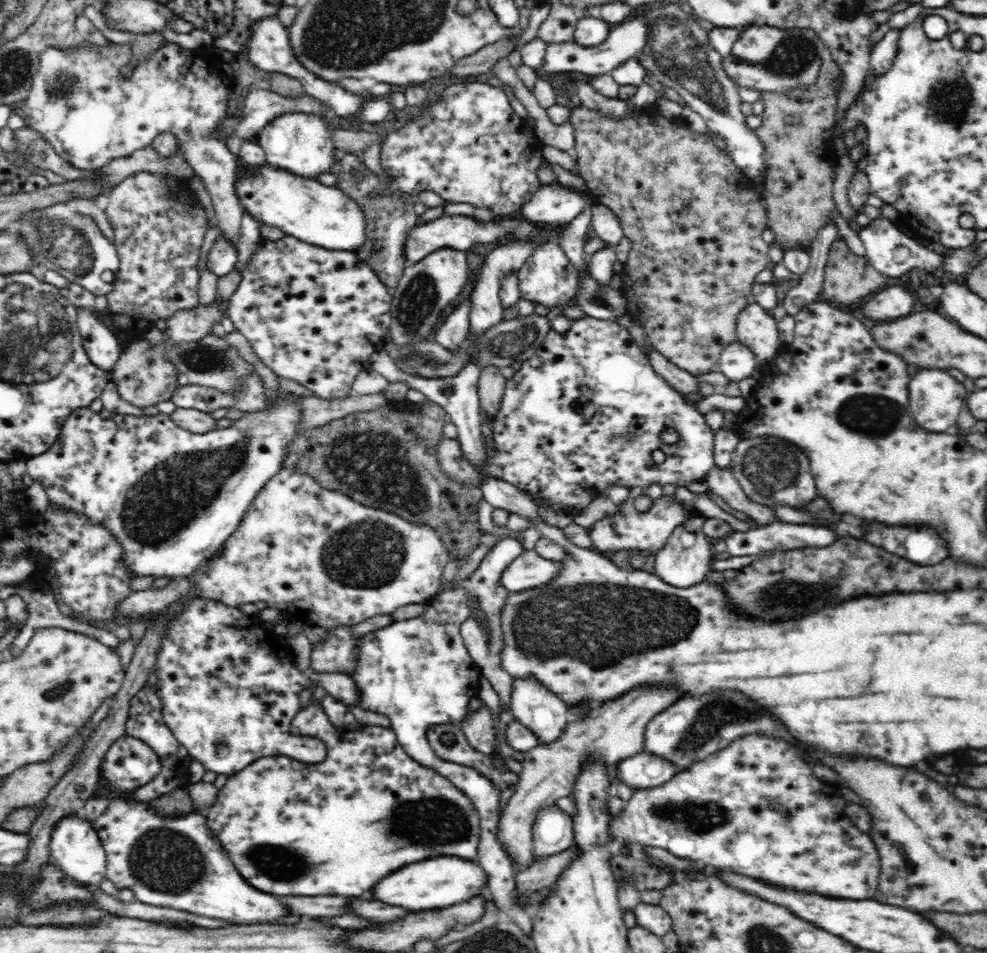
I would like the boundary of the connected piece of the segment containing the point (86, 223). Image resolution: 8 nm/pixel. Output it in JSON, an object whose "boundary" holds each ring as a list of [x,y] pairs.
{"boundary":[[[60,203],[44,210],[29,211],[12,227],[6,228],[4,233],[21,234],[26,239],[34,256],[34,264],[60,273],[69,282],[80,284],[96,297],[112,292],[115,280],[104,282],[100,276],[102,272],[112,271],[116,277],[120,271],[118,253],[114,243],[103,236],[92,217],[72,212]]]}

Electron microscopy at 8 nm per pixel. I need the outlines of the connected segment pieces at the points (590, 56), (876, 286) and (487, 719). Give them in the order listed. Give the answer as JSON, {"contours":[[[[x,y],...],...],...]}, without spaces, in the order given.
{"contours":[[[[645,14],[630,16],[629,19],[614,25],[604,42],[598,46],[586,47],[576,44],[573,40],[563,43],[547,43],[543,63],[535,70],[538,77],[553,72],[580,72],[583,75],[601,78],[603,74],[609,74],[617,66],[625,63],[629,58],[636,57],[646,45],[650,35],[650,25],[646,21]]],[[[839,238],[830,247],[820,297],[825,301],[852,304],[872,292],[881,290],[886,280],[888,280],[887,275],[875,270],[865,257],[852,253],[845,242]]],[[[485,704],[460,722],[464,737],[472,749],[490,755],[497,746],[492,714]]]]}

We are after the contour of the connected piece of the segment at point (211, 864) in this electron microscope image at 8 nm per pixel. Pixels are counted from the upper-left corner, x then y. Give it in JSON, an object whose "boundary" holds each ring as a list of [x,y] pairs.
{"boundary":[[[126,736],[116,741],[108,750],[100,764],[99,784],[106,785],[106,794],[95,792],[86,801],[81,815],[96,829],[106,853],[106,876],[117,889],[129,888],[136,900],[150,906],[174,908],[182,912],[191,912],[206,918],[232,920],[230,924],[251,925],[266,924],[280,916],[288,916],[281,900],[272,894],[264,894],[252,888],[234,868],[230,857],[222,848],[221,842],[212,834],[207,818],[196,812],[174,819],[166,819],[150,809],[149,802],[140,802],[131,798],[131,794],[141,786],[148,784],[160,774],[162,763],[156,752],[146,742]]]}

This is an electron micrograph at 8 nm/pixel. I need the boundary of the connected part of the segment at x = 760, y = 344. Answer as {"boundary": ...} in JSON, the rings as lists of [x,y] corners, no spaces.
{"boundary":[[[750,302],[737,318],[737,338],[738,343],[752,349],[752,352],[757,356],[759,363],[770,362],[778,354],[780,348],[784,345],[780,341],[780,334],[776,320],[772,315],[768,314],[765,308],[762,308],[756,302]]]}

